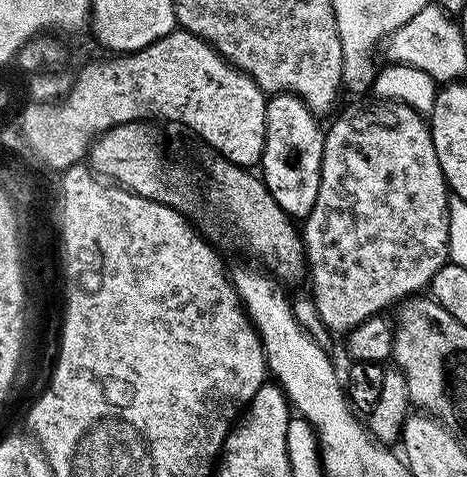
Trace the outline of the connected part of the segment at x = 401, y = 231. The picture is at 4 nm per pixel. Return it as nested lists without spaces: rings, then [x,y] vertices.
[[[372,99],[362,105],[349,105],[341,114],[338,112],[332,118],[333,126],[324,130],[323,163],[321,164],[321,178],[319,179],[319,196],[315,198],[315,207],[311,207],[311,215],[303,218],[303,244],[305,260],[307,262],[307,277],[313,280],[311,298],[317,305],[319,319],[329,330],[330,334],[347,335],[359,323],[372,317],[384,314],[385,308],[398,299],[408,299],[420,294],[428,286],[435,271],[443,267],[450,260],[448,239],[448,197],[449,186],[445,183],[445,176],[439,167],[439,155],[435,155],[435,143],[431,139],[429,122],[417,110],[402,101],[387,101]]]

